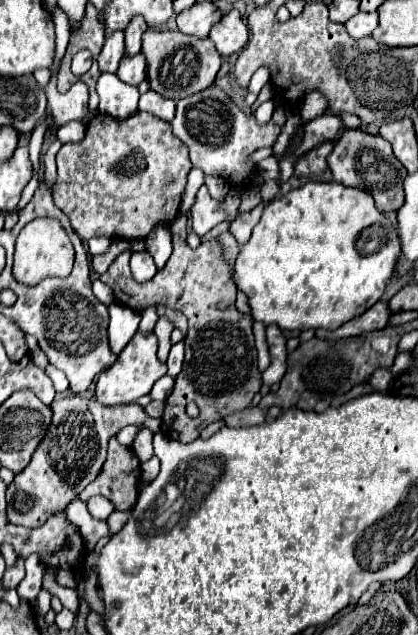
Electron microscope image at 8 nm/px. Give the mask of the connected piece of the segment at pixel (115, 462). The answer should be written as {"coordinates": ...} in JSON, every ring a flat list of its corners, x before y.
{"coordinates":[[112,437,108,441,108,459,100,477,90,483,80,501,88,501,94,495,102,495,114,503,116,511,128,511,134,507,140,489,140,461,132,447,124,447]]}

